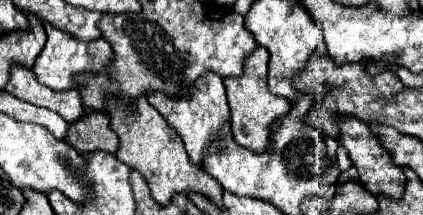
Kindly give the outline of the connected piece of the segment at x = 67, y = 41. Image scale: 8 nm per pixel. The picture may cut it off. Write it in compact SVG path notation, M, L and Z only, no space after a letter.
M47 22L43 24L43 28L47 32L47 42L43 46L43 52L37 56L35 66L31 68L31 72L37 76L37 80L43 86L47 86L51 90L69 90L69 88L75 88L75 82L73 82L75 74L81 74L85 70L87 72L105 72L105 68L109 66L111 46L103 38L85 42L85 40L79 40L79 38L67 34L65 30L59 30Z

